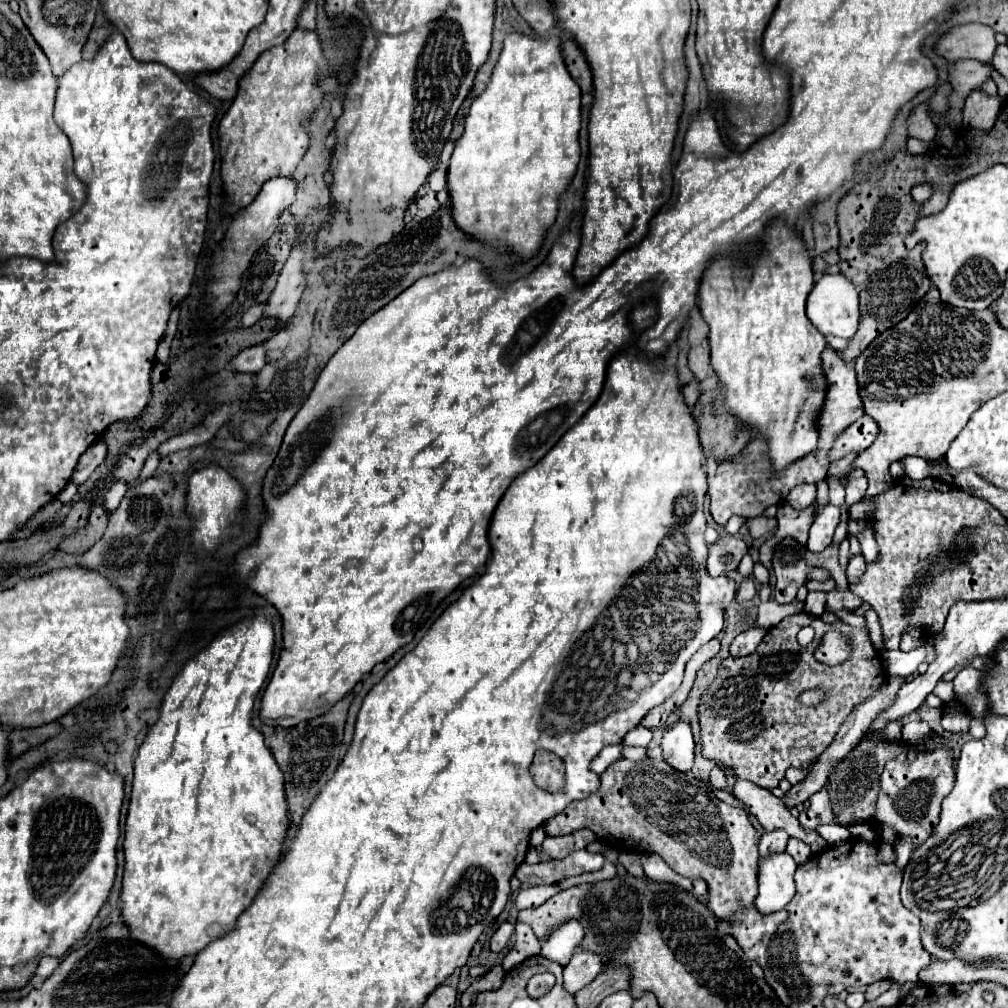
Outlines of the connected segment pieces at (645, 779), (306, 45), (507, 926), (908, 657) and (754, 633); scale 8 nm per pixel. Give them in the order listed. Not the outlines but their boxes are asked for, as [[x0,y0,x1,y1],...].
[[544,759,760,921],[218,29,332,215],[490,923,514,953],[882,643,934,677],[730,623,766,657]]

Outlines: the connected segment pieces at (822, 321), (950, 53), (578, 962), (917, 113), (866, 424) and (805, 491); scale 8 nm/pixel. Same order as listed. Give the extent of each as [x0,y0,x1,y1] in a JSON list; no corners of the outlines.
[[806,273,860,339],[934,23,996,61],[564,951,602,993],[906,103,936,141],[830,415,878,461],[786,485,816,511]]

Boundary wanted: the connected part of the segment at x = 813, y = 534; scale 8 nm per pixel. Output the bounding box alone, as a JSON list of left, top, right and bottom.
[806,505,840,553]

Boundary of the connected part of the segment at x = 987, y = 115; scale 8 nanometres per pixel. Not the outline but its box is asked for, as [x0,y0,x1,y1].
[964,91,1000,129]

